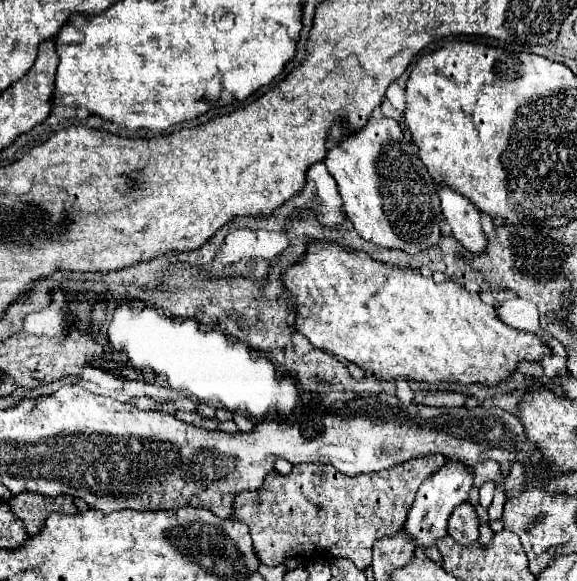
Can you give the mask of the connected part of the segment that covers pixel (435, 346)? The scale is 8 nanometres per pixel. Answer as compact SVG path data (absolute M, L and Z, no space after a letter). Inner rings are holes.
M312 243L308 253L304 255L304 261L298 263L298 265L292 265L284 277L282 277L286 289L290 295L296 297L296 329L306 335L310 339L310 343L324 351L324 353L330 353L330 355L338 355L338 357L344 357L346 361L352 361L356 363L358 367L362 367L364 371L372 373L376 379L382 379L382 381L394 381L398 377L404 377L404 379L414 379L414 381L428 381L428 383L460 383L460 385L472 385L472 383L480 383L480 385L488 385L488 387L494 387L494 385L500 385L500 383L506 383L512 373L518 369L518 365L522 361L534 361L534 363L540 363L542 357L546 355L552 355L550 347L544 345L534 333L528 333L528 331L518 331L518 329L512 329L508 327L506 323L502 323L496 315L496 309L492 305L484 305L480 295L478 293L470 293L466 291L462 285L450 281L450 279L444 279L444 281L436 281L434 277L422 277L418 271L414 269L398 269L398 267L390 267L390 265L384 265L384 263L378 263L374 261L372 257L368 257L366 253L360 253L360 251L348 251L348 249L342 249L340 245L336 243Z

